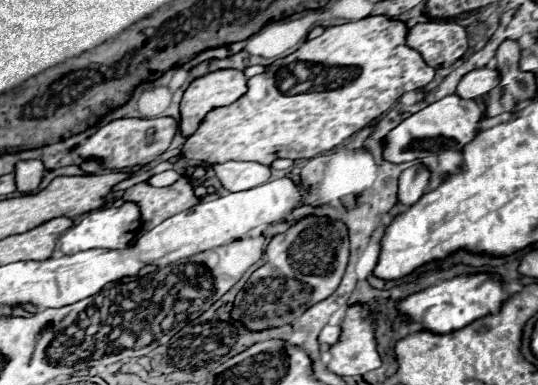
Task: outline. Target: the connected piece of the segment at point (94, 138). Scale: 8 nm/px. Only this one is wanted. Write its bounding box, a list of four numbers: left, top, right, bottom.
[74,118,178,170]

